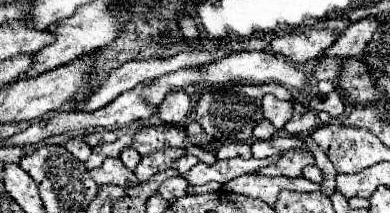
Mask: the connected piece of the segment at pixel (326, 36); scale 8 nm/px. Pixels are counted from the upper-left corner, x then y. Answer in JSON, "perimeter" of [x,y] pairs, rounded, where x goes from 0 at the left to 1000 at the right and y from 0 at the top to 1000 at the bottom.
{"perimeter":[[[792,136],[792,146],[762,155],[762,164],[710,174],[695,192],[690,221],[705,258],[726,258],[731,277],[741,277],[751,296],[782,296],[782,286],[818,268],[859,183],[864,183],[864,164],[854,146]]]}

